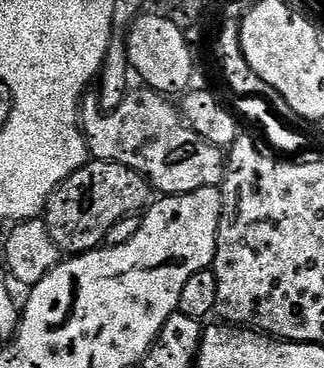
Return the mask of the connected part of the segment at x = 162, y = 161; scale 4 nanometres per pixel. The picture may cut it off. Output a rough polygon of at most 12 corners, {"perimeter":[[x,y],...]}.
{"perimeter":[[130,90],[84,112],[94,160],[162,196],[220,187],[226,152],[166,96]]}

